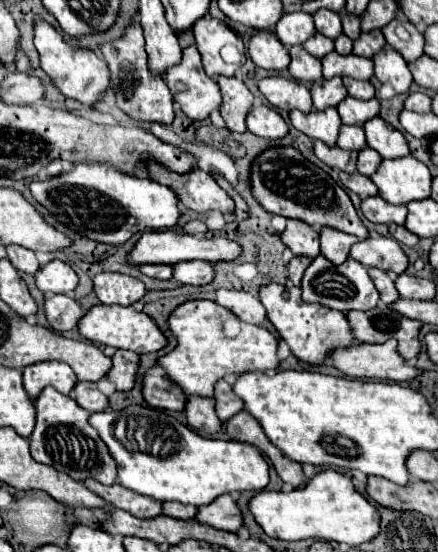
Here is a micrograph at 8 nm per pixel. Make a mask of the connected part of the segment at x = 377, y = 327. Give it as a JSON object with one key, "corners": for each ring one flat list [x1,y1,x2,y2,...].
{"corners":[[375,307,369,311,347,311,351,333,357,341,383,343,397,339,397,353,405,359,417,357,419,345,419,321,407,319,395,313,391,307]]}

